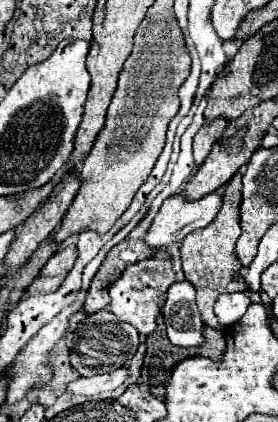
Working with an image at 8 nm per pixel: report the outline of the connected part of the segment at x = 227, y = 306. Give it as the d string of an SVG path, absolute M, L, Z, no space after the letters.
M223 293L215 301L215 315L219 319L221 327L231 327L231 323L237 323L243 317L243 311L247 311L247 303L251 299L243 293Z

